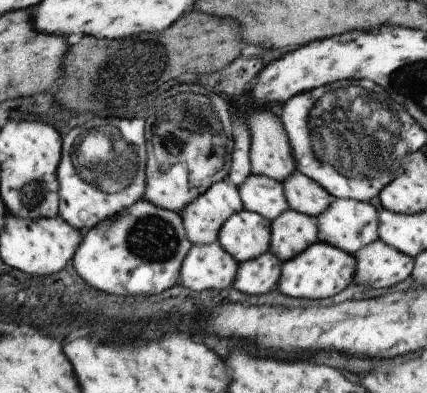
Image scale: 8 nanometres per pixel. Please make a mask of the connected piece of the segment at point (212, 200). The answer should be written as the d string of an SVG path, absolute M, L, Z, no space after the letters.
M228 179L213 184L180 212L188 240L193 245L216 243L225 221L242 208L234 183Z

